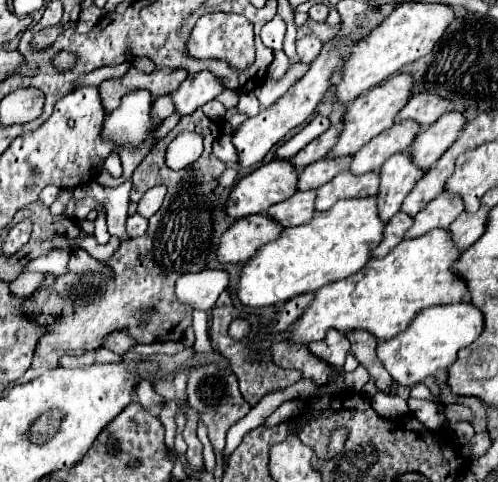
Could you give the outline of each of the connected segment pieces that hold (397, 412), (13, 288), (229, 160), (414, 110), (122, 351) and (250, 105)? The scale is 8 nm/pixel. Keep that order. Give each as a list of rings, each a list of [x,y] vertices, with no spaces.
[[[376,393],[376,397],[372,397],[372,409],[376,409],[376,413],[386,419],[398,419],[410,413],[404,399],[388,393]]]
[[[24,271],[18,279],[14,279],[10,283],[10,293],[14,297],[30,297],[38,287],[40,283],[46,279],[46,275],[40,275],[40,273],[28,273]]]
[[[228,133],[220,135],[214,145],[212,145],[212,151],[218,159],[222,159],[226,165],[238,165],[238,155],[236,155],[236,149],[232,145],[232,137]]]
[[[420,93],[420,95],[410,97],[410,101],[398,113],[396,123],[412,119],[420,127],[426,127],[426,125],[432,125],[434,121],[438,121],[448,111],[450,111],[450,101],[448,99],[442,99],[442,97],[432,95],[432,93]]]
[[[116,331],[116,333],[110,333],[106,339],[104,339],[104,347],[118,353],[118,355],[126,355],[134,345],[138,345],[136,341],[132,341],[128,337],[128,333],[124,331]]]
[[[244,93],[242,97],[240,97],[240,103],[236,105],[242,113],[246,113],[248,117],[254,117],[256,113],[260,113],[260,103],[258,103],[258,99],[256,99],[256,95],[252,95],[252,93]]]

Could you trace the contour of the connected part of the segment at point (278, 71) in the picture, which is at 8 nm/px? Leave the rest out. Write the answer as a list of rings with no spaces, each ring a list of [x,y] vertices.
[[[276,51],[274,53],[274,59],[268,67],[268,78],[280,79],[286,73],[288,67],[290,67],[290,59],[286,57],[286,53],[284,51]]]

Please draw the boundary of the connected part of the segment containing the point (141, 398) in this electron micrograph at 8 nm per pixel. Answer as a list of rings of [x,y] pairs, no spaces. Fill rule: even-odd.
[[[144,379],[144,381],[140,381],[140,385],[136,385],[136,397],[138,397],[138,403],[140,403],[144,409],[160,407],[162,401],[164,401],[160,395],[156,395],[150,379]]]

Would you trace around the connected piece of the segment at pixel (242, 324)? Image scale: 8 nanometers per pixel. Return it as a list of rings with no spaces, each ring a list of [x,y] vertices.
[[[236,319],[236,321],[232,321],[232,325],[230,325],[230,335],[232,335],[234,339],[242,339],[248,331],[250,331],[250,325],[248,325],[244,319]]]

